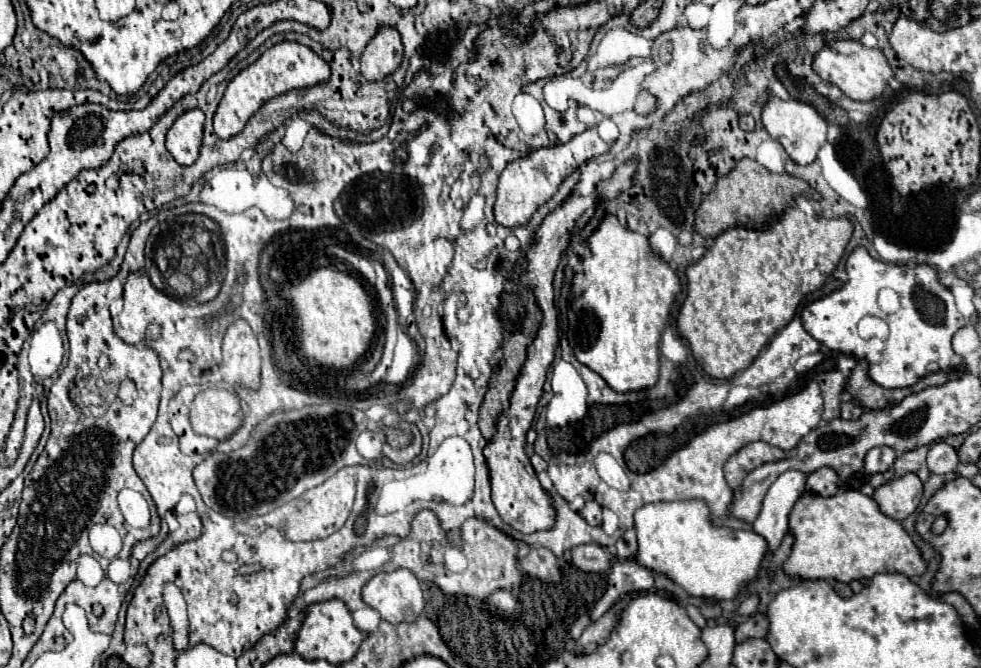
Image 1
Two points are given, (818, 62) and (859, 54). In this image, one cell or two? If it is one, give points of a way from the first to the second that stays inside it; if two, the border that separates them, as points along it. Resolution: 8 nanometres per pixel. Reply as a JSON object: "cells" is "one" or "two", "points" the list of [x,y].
{"cells":"one","points":[[856,57]]}

